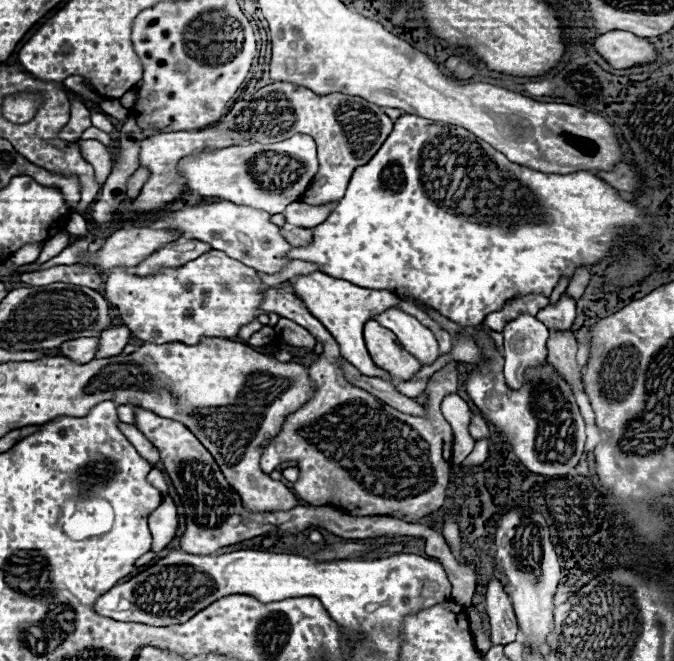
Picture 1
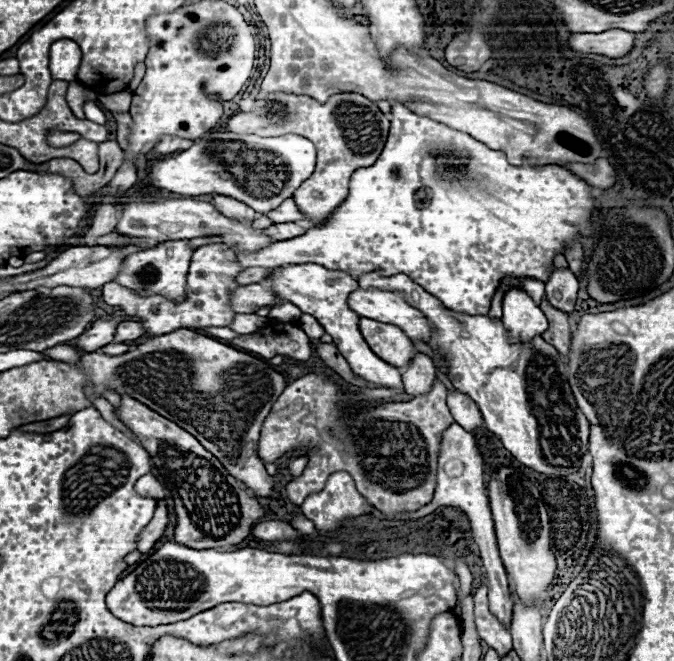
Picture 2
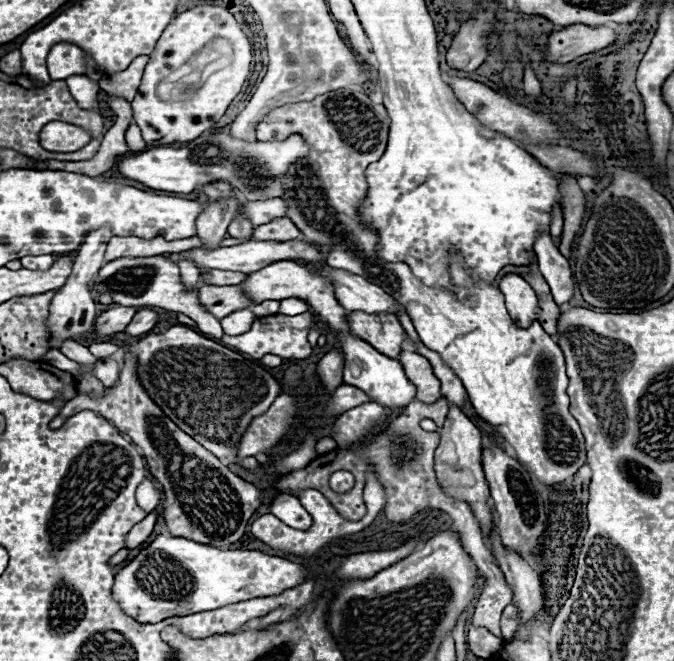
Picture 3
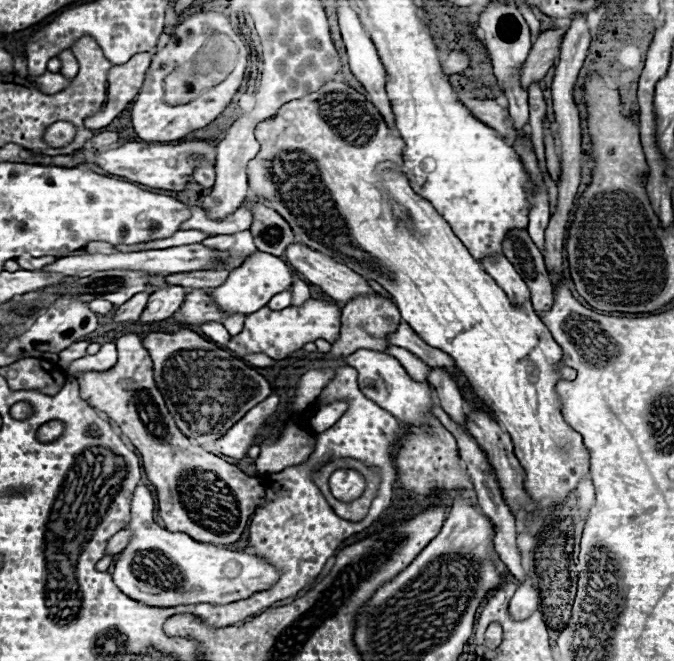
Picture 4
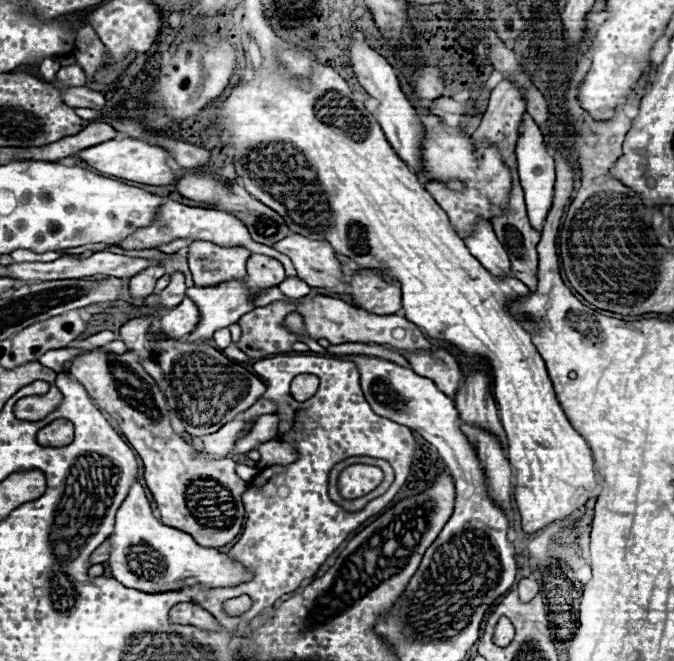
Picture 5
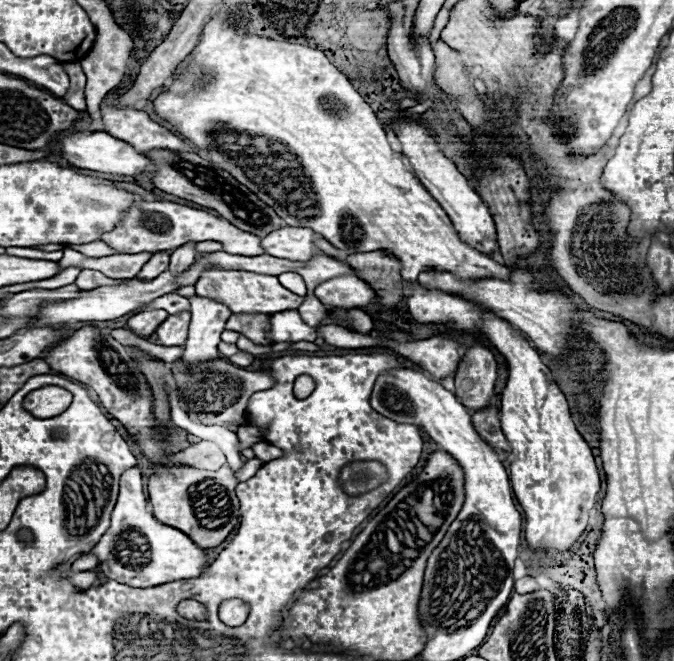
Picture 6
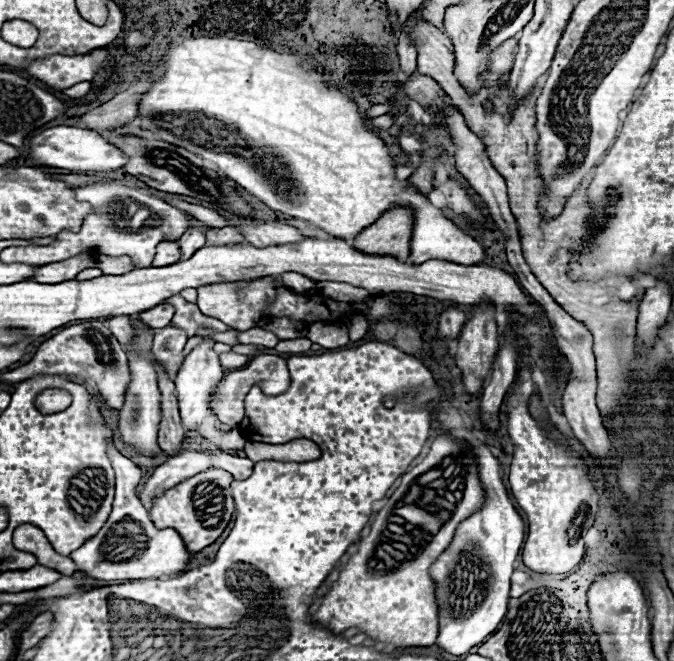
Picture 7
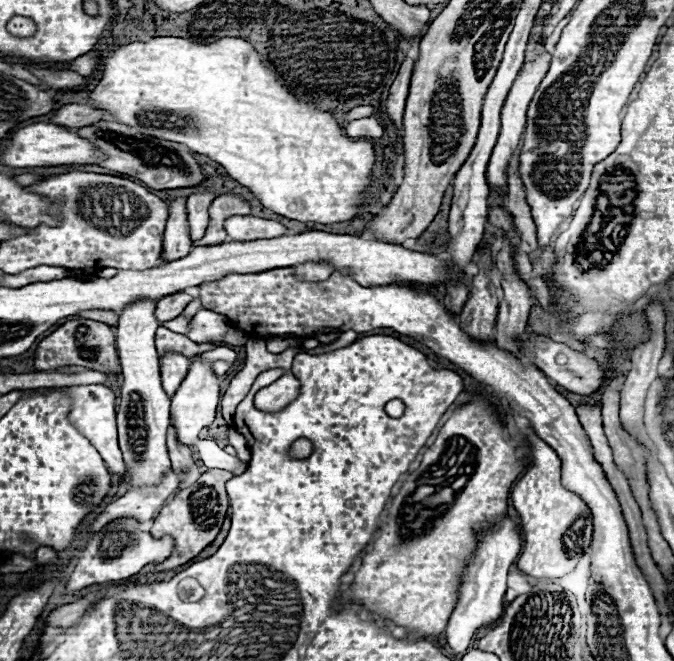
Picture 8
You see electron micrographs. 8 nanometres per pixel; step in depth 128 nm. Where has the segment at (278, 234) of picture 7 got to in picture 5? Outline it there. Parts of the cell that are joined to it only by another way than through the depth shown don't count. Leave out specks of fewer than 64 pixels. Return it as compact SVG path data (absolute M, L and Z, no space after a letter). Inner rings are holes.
M290 234L284 240L278 240L272 248L292 260L298 278L302 278L306 284L314 288L326 288L334 294L346 292L346 276L342 274L340 262L336 260L334 250L326 240L312 240L300 234Z

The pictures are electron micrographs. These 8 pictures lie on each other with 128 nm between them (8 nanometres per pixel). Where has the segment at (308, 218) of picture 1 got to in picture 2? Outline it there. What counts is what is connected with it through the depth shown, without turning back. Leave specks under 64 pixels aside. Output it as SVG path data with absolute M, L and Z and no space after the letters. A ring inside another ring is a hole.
M292 198L284 200L284 204L280 204L280 208L272 210L272 212L264 212L264 216L268 216L274 224L278 222L284 222L284 220L292 220L292 222L298 222L298 220L304 220L304 216L298 212L296 204Z

